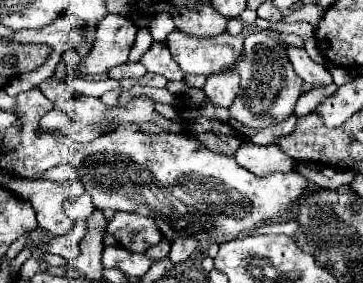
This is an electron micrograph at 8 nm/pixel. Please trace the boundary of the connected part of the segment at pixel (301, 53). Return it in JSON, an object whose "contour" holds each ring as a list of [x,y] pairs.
{"contour":[[[289,47],[287,55],[289,55],[289,61],[291,61],[295,73],[299,73],[299,77],[301,77],[305,83],[309,83],[309,85],[313,85],[313,87],[317,87],[317,85],[319,85],[319,87],[327,87],[327,85],[333,83],[333,77],[331,77],[331,73],[327,71],[327,67],[321,65],[321,63],[315,63],[315,61],[305,53],[305,49]]]}

